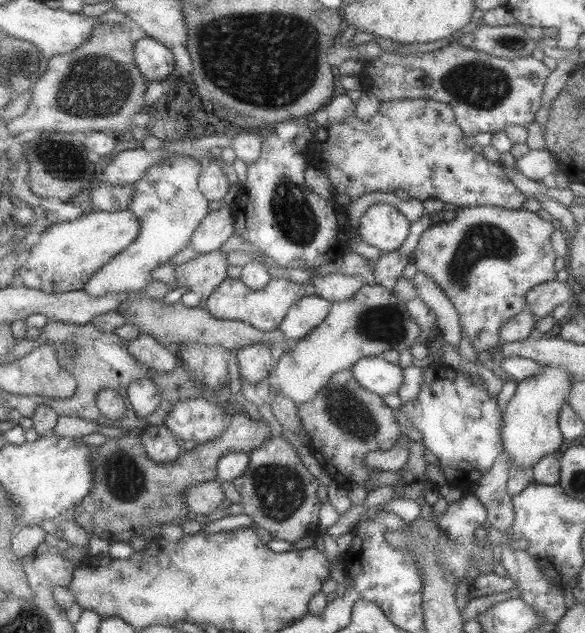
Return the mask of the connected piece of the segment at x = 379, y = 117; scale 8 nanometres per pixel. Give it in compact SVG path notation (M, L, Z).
M425 98L387 101L379 104L379 108L375 111L375 114L367 121L361 121L361 119L358 119L355 115L353 115L346 118L341 124L330 124L329 122L327 125L317 125L317 130L313 131L313 134L315 134L315 144L319 144L319 146L323 147L322 150L319 150L319 152L321 152L321 155L319 156L319 166L321 167L321 171L326 174L327 179L332 185L333 192L346 194L351 201L359 198L359 196L366 192L373 192L376 190L394 192L394 190L401 189L406 190L411 199L417 199L420 201L427 200L427 198L436 198L442 203L449 202L456 207L489 205L517 210L521 209L521 204L523 204L527 198L527 195L523 194L511 181L509 181L509 178L505 176L505 171L501 165L498 163L488 162L485 158L483 158L483 155L475 153L471 147L467 147L465 143L463 143L464 134L459 128L459 125L456 124L453 109L449 108L449 106L443 102Z

